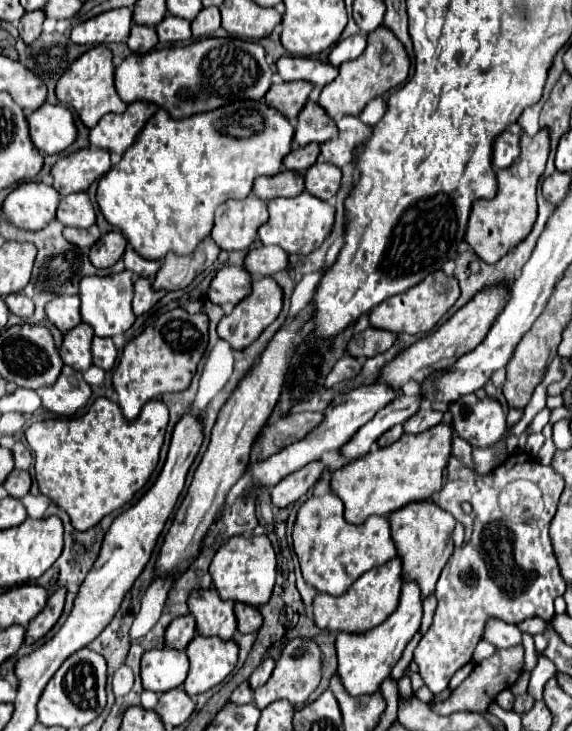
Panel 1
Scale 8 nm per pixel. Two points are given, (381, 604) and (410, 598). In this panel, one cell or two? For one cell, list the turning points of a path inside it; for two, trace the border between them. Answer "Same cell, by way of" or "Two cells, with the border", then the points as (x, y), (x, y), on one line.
Two cells, with the border (355, 634), (369, 632), (376, 626), (381, 625), (382, 622), (385, 622), (386, 618), (389, 618), (390, 614), (394, 613), (399, 604), (403, 581)

